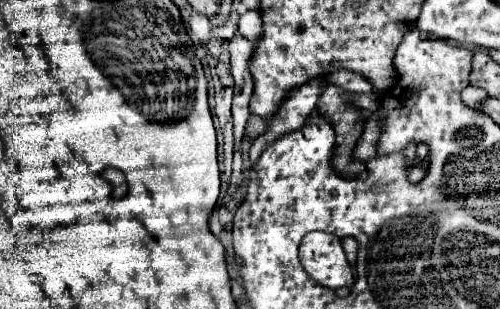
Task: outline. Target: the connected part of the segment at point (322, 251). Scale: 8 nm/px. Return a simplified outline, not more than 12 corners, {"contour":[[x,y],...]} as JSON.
{"contour":[[308,233],[300,263],[322,287],[352,287],[354,275],[332,233]]}

